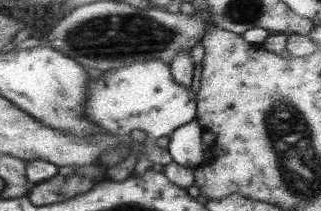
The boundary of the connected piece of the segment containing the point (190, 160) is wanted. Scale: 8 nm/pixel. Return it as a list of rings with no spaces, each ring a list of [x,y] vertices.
[[[197,119],[175,129],[170,135],[168,151],[174,162],[195,169],[205,164],[203,129]]]

